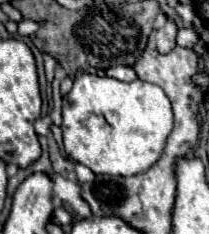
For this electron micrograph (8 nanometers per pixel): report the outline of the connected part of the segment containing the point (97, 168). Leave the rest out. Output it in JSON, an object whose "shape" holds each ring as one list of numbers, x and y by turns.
{"shape":[[81,74,63,100,65,152,95,174,133,176,149,168,163,150,173,128,173,112,165,92,149,82,121,82,109,76]]}

